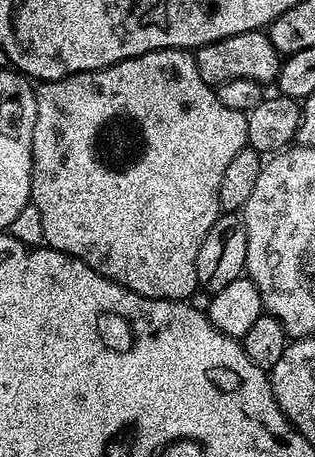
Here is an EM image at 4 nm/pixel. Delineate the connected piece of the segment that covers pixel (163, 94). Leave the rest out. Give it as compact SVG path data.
M176 47L149 51L114 63L111 67L104 67L100 71L79 71L61 79L43 82L37 97L36 125L32 137L34 180L30 197L33 210L38 210L38 215L42 218L45 246L84 261L93 271L113 283L127 287L132 293L140 293L149 299L189 300L200 287L196 267L200 247L216 225L220 214L218 206L220 180L227 172L232 159L236 157L236 153L240 153L242 148L247 146L246 115L236 109L228 109L228 105L220 105L217 90L206 83L204 77L200 77L200 69L196 69L193 54L189 50Z

